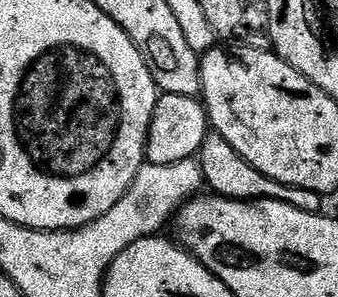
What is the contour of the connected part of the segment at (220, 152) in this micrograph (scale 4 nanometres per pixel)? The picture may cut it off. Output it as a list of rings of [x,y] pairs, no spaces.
[[[218,133],[208,134],[206,141],[202,143],[199,160],[201,173],[205,176],[205,185],[213,188],[210,190],[218,197],[230,197],[236,201],[262,201],[263,198],[269,197],[273,201],[282,201],[291,207],[299,207],[299,211],[322,212],[322,194],[284,185],[255,171],[255,167],[251,167],[251,163],[247,163],[247,159],[243,159],[243,155],[239,155],[239,151],[235,151],[235,147],[231,147],[231,143],[227,143],[227,139],[223,139]]]

